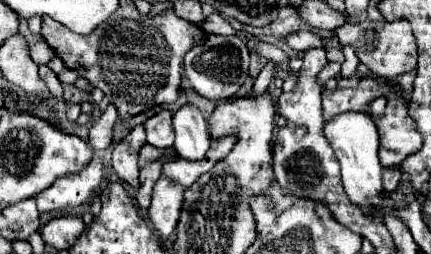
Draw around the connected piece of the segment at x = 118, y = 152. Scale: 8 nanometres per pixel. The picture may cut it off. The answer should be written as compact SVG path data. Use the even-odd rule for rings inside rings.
M136 125L122 141L116 143L116 147L112 151L112 167L114 167L116 175L122 181L126 181L128 185L132 185L134 189L140 185L136 159L138 159L138 151L144 143L146 143L144 125Z

